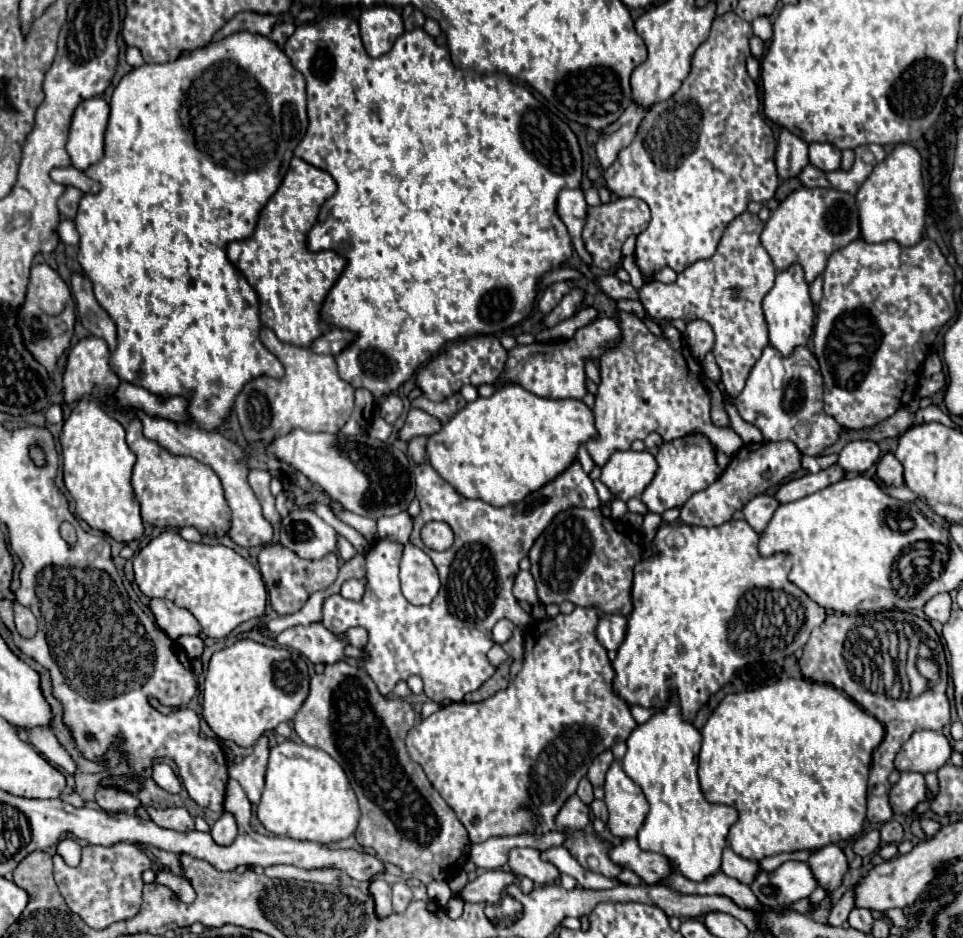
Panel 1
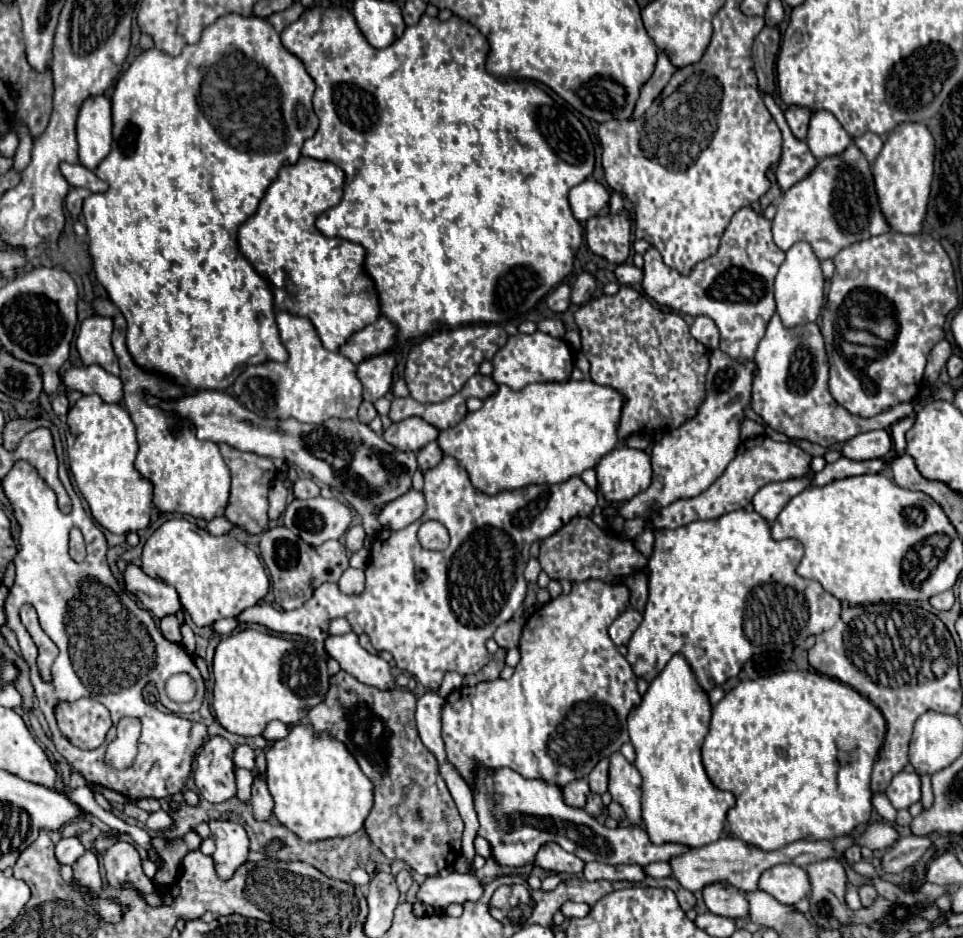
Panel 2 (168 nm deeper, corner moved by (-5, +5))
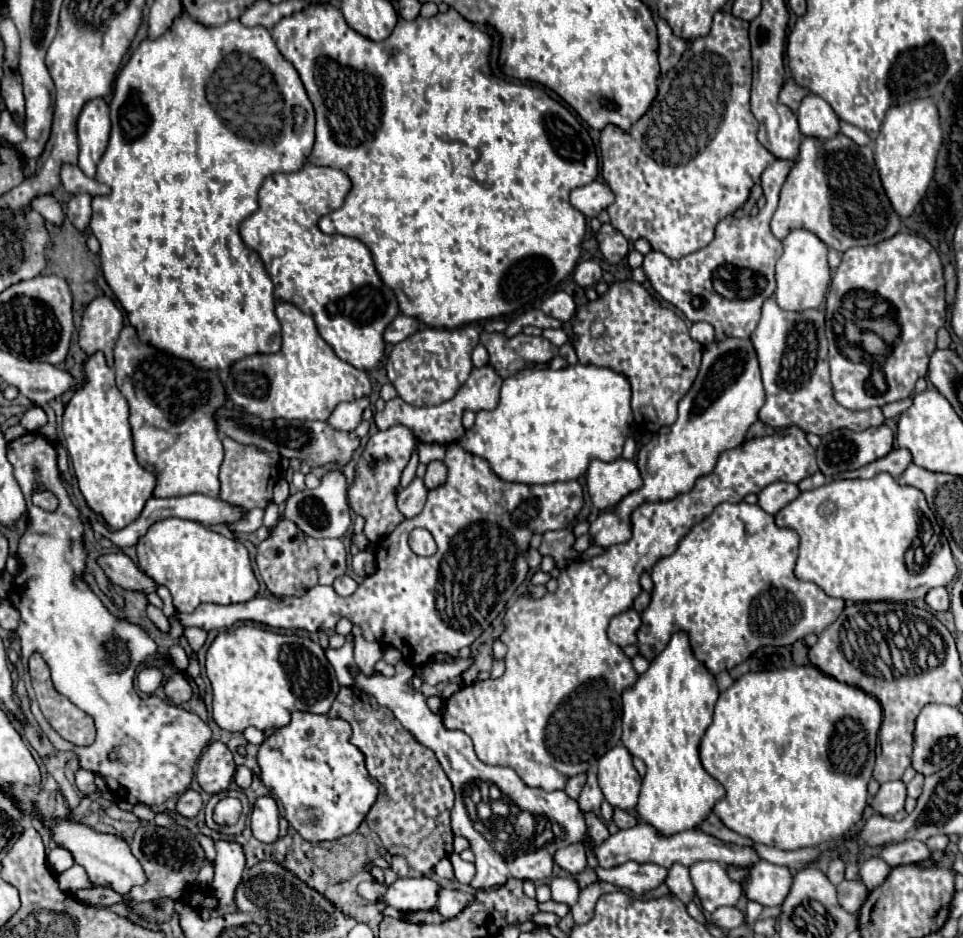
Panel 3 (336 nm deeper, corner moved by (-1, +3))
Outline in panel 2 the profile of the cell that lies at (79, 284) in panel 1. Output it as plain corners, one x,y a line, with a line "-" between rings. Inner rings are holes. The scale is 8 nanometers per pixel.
94,299
92,311
94,315
110,317
114,321
112,347
120,361
124,403
136,425
138,445
140,445
136,457
136,469
144,479
148,479
154,485
154,507
162,513
182,513
204,521
222,517
230,495
230,471
218,451
218,445
212,441
200,441
190,421
180,419
176,413
166,413
158,407
150,407
144,401
144,389
164,399
178,399
186,391
180,389
176,383
164,379
162,375
142,373
142,369
132,361
126,349
126,319
116,305
112,305
108,299

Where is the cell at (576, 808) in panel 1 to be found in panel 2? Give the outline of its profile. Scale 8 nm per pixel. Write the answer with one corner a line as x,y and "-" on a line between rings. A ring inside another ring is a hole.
578,779
578,781
572,781
568,783
564,789
564,803
568,807
576,807
576,809
584,809
586,807
586,799
590,795
590,787
588,787
588,781
586,779

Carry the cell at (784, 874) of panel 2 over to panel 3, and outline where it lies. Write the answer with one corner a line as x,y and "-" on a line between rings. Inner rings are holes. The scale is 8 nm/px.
758,861
750,867
744,883
744,895
764,907
778,907
786,899
792,885
792,875
786,867

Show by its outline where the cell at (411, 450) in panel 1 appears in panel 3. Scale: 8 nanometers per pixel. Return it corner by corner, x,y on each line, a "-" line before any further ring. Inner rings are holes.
432,461
432,463
428,463
428,471
426,471
426,477
424,477
424,483
426,483
428,489
438,489
440,485
444,485
446,475
448,475
446,465
442,461

